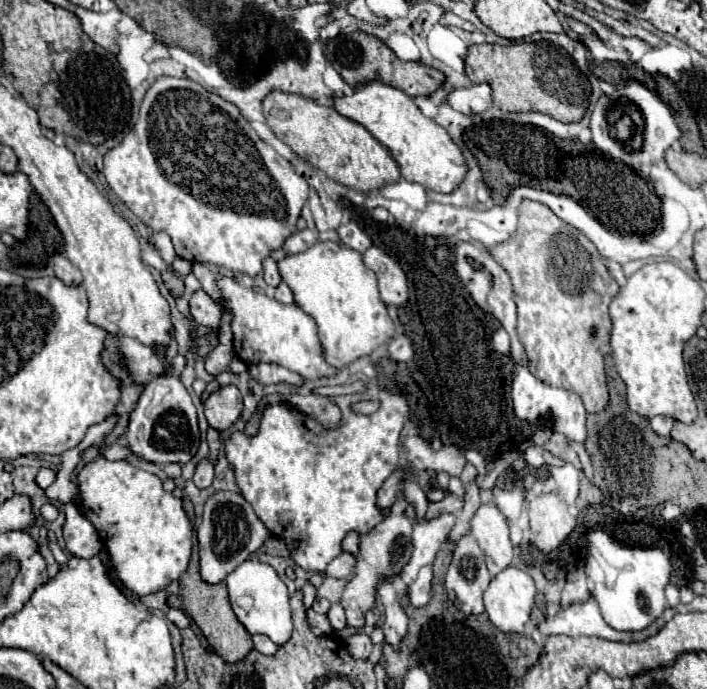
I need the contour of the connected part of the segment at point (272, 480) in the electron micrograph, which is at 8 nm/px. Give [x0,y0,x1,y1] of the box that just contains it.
[225,383,409,577]

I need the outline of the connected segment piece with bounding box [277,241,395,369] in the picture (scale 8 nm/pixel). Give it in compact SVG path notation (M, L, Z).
M317 241L301 253L283 257L277 261L277 267L281 279L293 291L295 303L315 319L323 359L331 367L341 369L359 357L369 355L393 337L395 325L379 297L377 277L369 267L365 267L359 251L335 241Z

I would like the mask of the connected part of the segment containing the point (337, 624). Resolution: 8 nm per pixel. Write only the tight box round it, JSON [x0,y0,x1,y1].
[327,603,347,631]

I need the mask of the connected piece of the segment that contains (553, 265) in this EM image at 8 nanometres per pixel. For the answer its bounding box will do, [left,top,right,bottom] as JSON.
[491,199,619,413]

